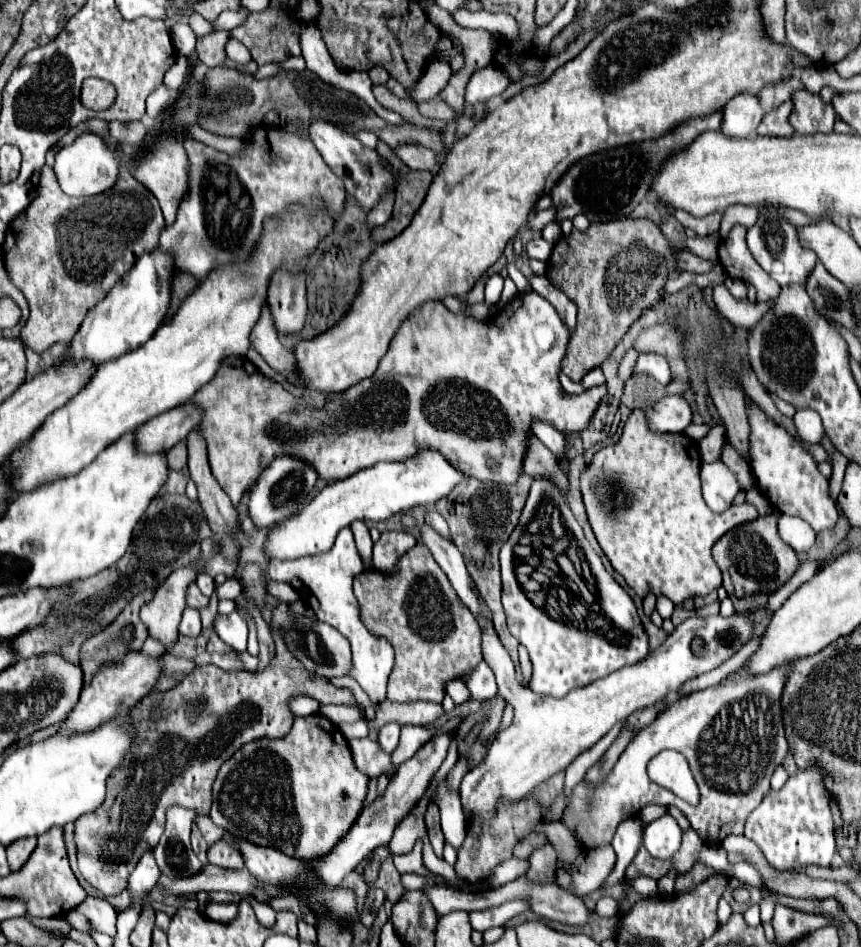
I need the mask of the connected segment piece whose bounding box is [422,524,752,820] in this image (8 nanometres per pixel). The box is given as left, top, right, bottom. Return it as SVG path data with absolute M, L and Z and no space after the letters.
M428 524L422 526L422 538L424 544L430 548L434 560L440 564L440 568L446 572L448 580L452 582L456 594L460 600L470 608L470 612L476 616L480 628L482 628L482 654L488 666L492 668L498 690L514 706L514 720L510 728L506 728L494 744L488 750L488 756L482 760L482 764L474 766L460 784L460 800L462 810L466 818L484 818L490 820L498 804L504 802L520 802L526 798L538 784L548 780L560 770L566 770L566 766L584 750L594 746L618 720L628 718L634 710L652 706L666 698L672 692L678 692L680 684L688 678L694 678L702 672L708 672L722 664L728 656L732 656L744 642L750 638L752 622L748 614L734 614L730 618L718 616L706 616L706 618L688 618L680 626L674 628L674 632L666 638L666 642L652 650L646 660L624 666L606 678L600 678L588 686L574 688L562 698L546 696L546 694L534 694L524 684L516 682L514 676L514 664L510 660L510 654L502 646L494 624L484 618L482 614L482 596L476 592L474 578L470 576L462 554L458 548L436 534Z

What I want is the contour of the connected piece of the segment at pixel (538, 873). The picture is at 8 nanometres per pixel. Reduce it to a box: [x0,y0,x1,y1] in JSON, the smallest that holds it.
[526,840,557,884]

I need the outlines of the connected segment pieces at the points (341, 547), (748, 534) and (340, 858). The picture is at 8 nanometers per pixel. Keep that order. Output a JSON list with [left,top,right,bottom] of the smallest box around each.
[[268,528,394,704],[712,512,800,598],[314,732,452,886]]

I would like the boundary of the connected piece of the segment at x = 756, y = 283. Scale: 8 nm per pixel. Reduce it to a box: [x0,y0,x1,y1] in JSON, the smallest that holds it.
[718,224,780,302]

